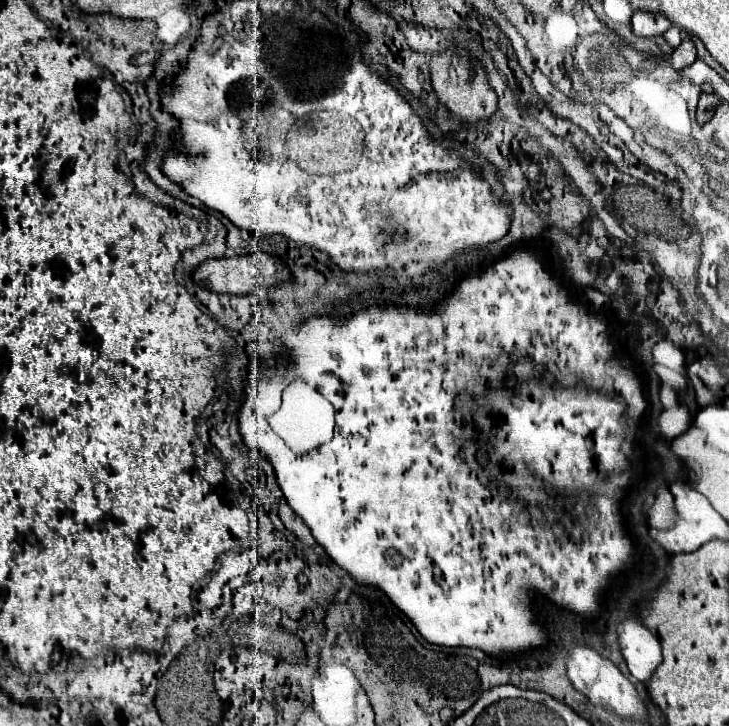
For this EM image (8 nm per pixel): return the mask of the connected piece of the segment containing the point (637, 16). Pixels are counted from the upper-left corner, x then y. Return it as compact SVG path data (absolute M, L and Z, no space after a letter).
M636 11L632 15L632 31L640 37L660 37L670 27L666 15L650 13L650 11Z

